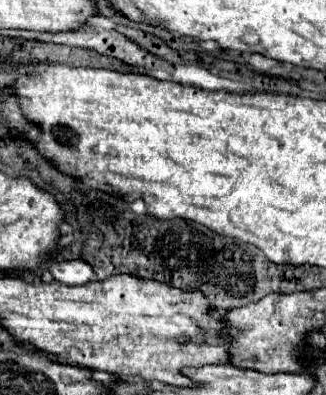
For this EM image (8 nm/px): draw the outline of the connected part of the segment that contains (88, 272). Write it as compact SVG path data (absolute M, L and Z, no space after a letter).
M83 260L53 262L51 268L49 268L49 272L61 284L87 284L95 276L91 264L89 262L83 262Z

